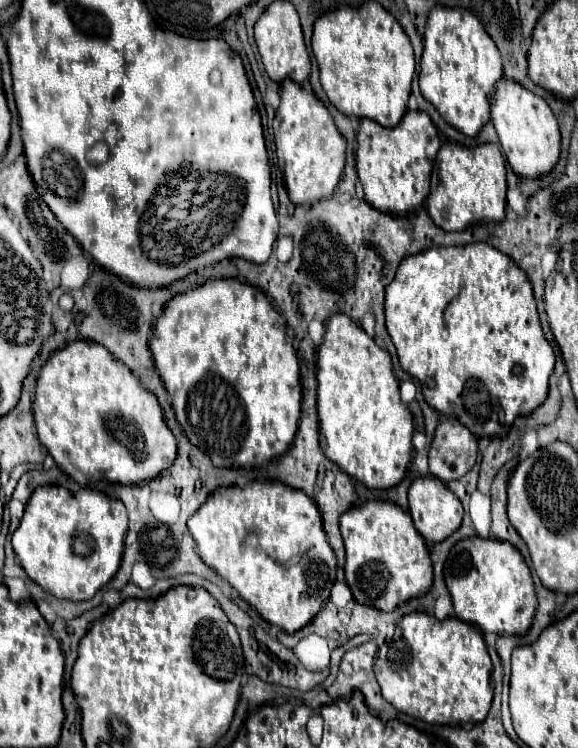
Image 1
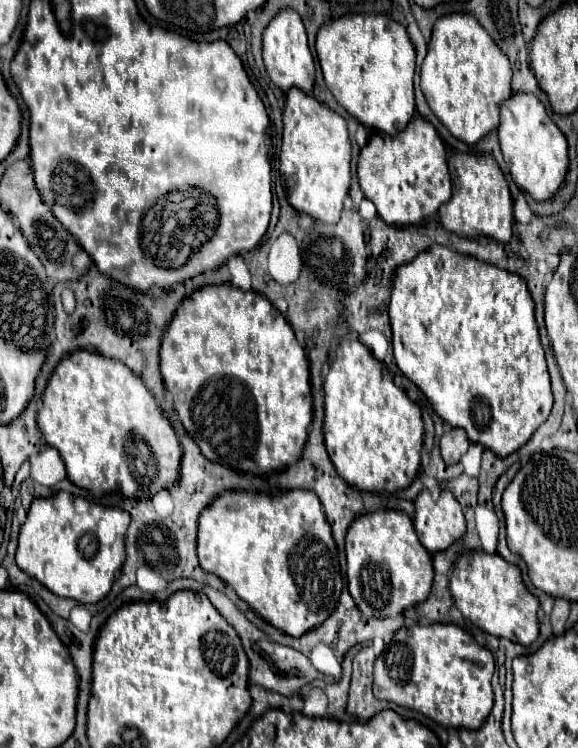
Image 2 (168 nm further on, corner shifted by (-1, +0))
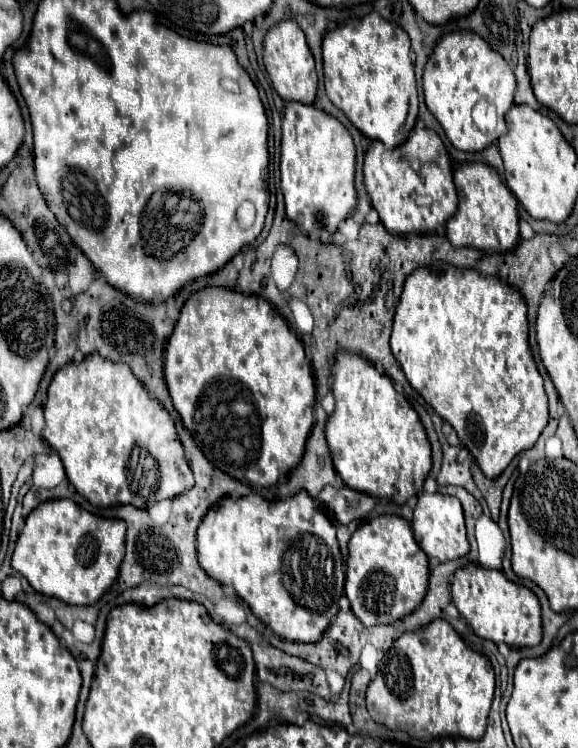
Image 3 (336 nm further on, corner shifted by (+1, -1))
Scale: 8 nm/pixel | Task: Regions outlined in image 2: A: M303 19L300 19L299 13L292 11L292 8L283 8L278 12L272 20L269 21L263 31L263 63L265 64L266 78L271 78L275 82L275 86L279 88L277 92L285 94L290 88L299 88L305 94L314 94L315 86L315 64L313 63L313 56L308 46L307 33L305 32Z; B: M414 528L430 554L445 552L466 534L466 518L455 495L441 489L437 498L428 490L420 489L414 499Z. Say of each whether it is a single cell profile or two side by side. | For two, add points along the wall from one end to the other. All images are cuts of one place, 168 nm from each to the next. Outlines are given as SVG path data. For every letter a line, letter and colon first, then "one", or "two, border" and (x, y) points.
A: one
B: one

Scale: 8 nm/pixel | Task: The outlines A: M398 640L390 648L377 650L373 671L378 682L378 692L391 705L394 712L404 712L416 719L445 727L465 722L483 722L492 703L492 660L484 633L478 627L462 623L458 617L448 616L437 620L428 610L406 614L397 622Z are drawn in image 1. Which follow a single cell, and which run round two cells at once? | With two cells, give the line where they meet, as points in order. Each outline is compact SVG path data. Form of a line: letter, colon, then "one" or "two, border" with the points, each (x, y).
A: one

